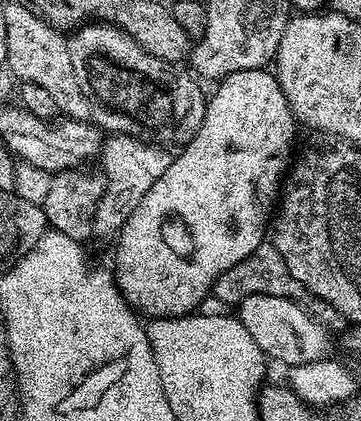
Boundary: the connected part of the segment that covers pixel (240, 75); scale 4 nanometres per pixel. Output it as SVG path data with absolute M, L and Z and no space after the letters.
M267 68L234 71L217 85L220 86L207 98L208 106L206 115L202 119L202 127L194 135L194 139L190 139L188 144L173 156L170 167L166 167L166 171L162 171L162 179L158 179L158 183L154 183L154 187L150 187L150 191L146 191L142 203L138 203L138 207L134 207L134 211L126 219L126 223L119 231L118 240L115 242L115 244L117 243L116 269L114 268L116 285L120 289L120 294L128 300L128 304L136 310L137 314L148 319L186 317L190 313L197 312L201 303L211 294L212 284L226 271L230 271L230 267L234 267L234 263L242 263L242 259L254 255L254 251L258 251L258 247L265 244L264 232L267 229L269 232L270 218L273 216L274 206L277 204L278 194L282 189L282 178L285 176L290 165L290 158L293 156L292 140L296 137L298 122L295 115L292 114L292 108L288 105L288 100L275 72L269 71Z

